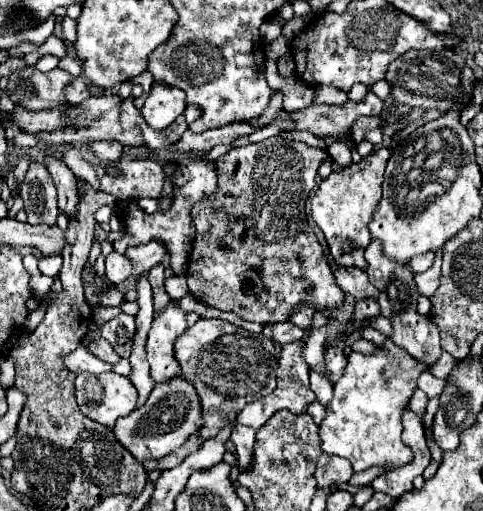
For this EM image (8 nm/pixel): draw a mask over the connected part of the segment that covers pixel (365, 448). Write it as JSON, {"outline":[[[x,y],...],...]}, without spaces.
{"outline":[[[388,338],[376,352],[362,354],[362,352],[350,352],[348,364],[344,368],[342,378],[334,384],[334,398],[330,400],[326,408],[326,418],[320,426],[320,438],[322,438],[322,450],[326,454],[336,454],[342,458],[348,458],[352,462],[354,472],[362,472],[372,466],[390,466],[398,468],[402,464],[412,462],[412,450],[402,442],[402,414],[408,410],[408,402],[412,394],[416,392],[416,380],[428,366],[420,364],[408,352],[392,344]]]}

